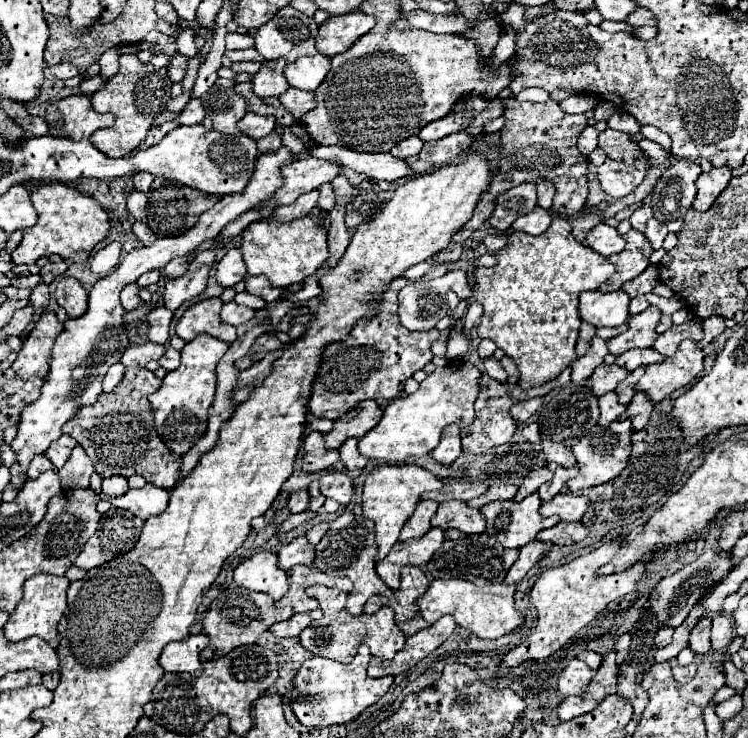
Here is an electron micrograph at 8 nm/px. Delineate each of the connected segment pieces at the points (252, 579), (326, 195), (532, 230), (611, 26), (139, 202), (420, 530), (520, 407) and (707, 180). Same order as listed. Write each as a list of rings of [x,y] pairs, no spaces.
[[[271,551],[255,553],[233,573],[237,585],[249,591],[263,591],[275,601],[287,593],[287,573],[277,567],[277,555]]]
[[[331,183],[321,185],[319,193],[321,193],[321,197],[319,197],[319,207],[321,207],[321,209],[325,209],[325,211],[331,211],[331,209],[333,209],[333,205],[335,205],[335,193],[333,193],[333,185],[331,185]]]
[[[535,207],[531,213],[519,217],[513,225],[511,225],[511,231],[525,231],[529,235],[541,235],[547,227],[551,225],[551,215],[549,211],[541,209],[541,207]]]
[[[603,21],[603,23],[601,23],[601,29],[605,29],[605,31],[625,31],[625,33],[631,33],[631,35],[635,35],[635,27],[633,27],[633,25],[629,25],[629,23]]]
[[[133,189],[127,195],[127,209],[135,221],[145,221],[147,219],[147,197],[145,197],[145,193]]]
[[[419,501],[415,513],[403,525],[399,541],[423,537],[431,529],[431,517],[435,515],[435,511],[437,511],[437,503],[435,501]]]
[[[539,397],[527,399],[527,401],[519,401],[519,403],[515,403],[515,405],[511,407],[509,415],[511,415],[517,423],[525,423],[541,405],[543,405],[543,401],[541,401]]]
[[[719,167],[719,169],[711,169],[707,173],[701,173],[697,179],[697,197],[693,201],[693,209],[695,211],[707,211],[713,201],[717,199],[717,195],[727,187],[727,183],[731,181],[731,169],[729,167]]]

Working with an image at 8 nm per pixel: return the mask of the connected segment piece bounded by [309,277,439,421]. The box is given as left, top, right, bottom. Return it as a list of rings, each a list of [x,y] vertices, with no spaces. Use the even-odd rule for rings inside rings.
[[[404,277],[393,281],[385,293],[385,301],[377,305],[377,317],[359,321],[351,329],[347,341],[333,343],[325,349],[309,401],[309,409],[315,417],[337,421],[365,399],[373,399],[379,407],[385,407],[403,391],[405,381],[433,359],[431,343],[439,337],[439,331],[431,329],[425,333],[413,333],[399,323],[397,293],[405,283],[407,279]]]

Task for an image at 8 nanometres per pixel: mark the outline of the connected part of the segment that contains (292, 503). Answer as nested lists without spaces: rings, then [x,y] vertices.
[[[303,489],[303,491],[295,491],[295,493],[291,493],[291,497],[289,497],[289,511],[291,513],[301,513],[301,511],[305,511],[307,509],[307,505],[309,505],[309,493]]]

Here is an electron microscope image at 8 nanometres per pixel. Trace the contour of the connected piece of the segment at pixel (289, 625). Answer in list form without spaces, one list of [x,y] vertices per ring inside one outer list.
[[[311,611],[311,613],[295,613],[291,619],[287,621],[281,621],[281,623],[275,623],[271,625],[271,633],[277,635],[277,637],[299,637],[299,633],[311,625],[311,621],[315,617],[319,617],[321,613],[319,611]]]

